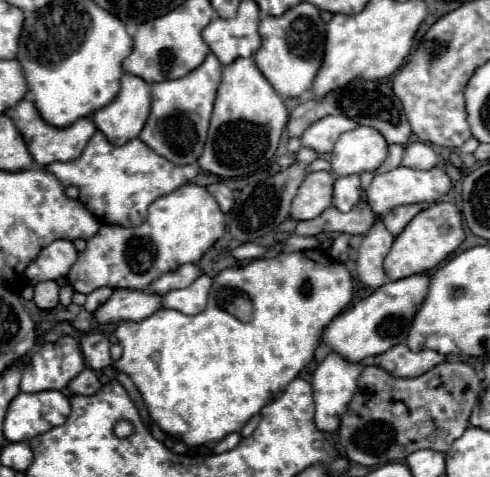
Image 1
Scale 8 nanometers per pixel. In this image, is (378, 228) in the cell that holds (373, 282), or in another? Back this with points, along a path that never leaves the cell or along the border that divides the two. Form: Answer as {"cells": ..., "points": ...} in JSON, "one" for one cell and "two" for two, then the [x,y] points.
{"cells":"one","points":[[364,253]]}

